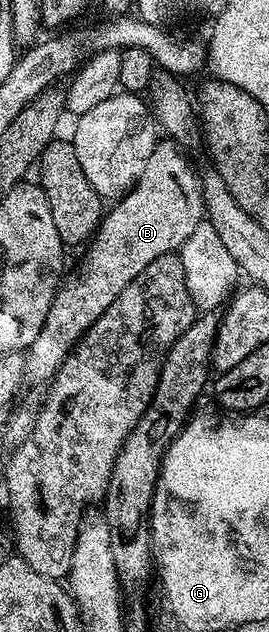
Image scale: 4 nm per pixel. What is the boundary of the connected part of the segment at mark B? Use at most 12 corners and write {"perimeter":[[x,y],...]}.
{"perimeter":[[157,141],[25,353],[51,381],[146,264],[205,221],[201,175]]}

